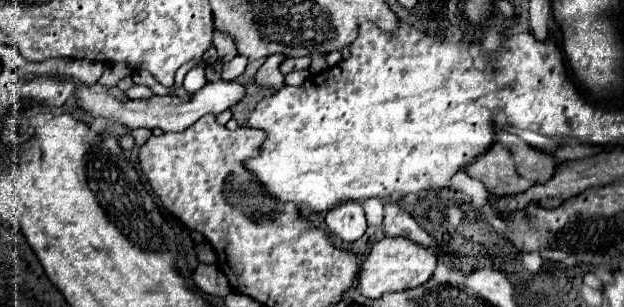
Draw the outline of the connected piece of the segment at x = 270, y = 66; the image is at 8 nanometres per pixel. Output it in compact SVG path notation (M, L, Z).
M269 56L265 60L265 64L257 70L255 74L255 84L259 88L273 88L273 90L281 90L285 86L285 76L279 74L279 64L281 64L283 56Z

